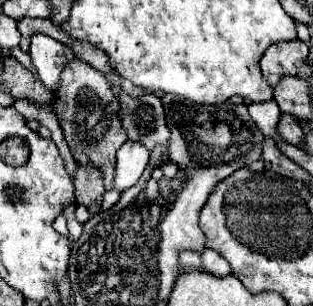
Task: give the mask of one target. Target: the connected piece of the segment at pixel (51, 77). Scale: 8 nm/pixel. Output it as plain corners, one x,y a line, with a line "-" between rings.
31,35
31,47
29,47
29,55
33,65
39,71
41,81
45,83
45,87
49,91
55,91
59,87
59,75
65,67
67,61
67,51
69,47
47,37
47,35

